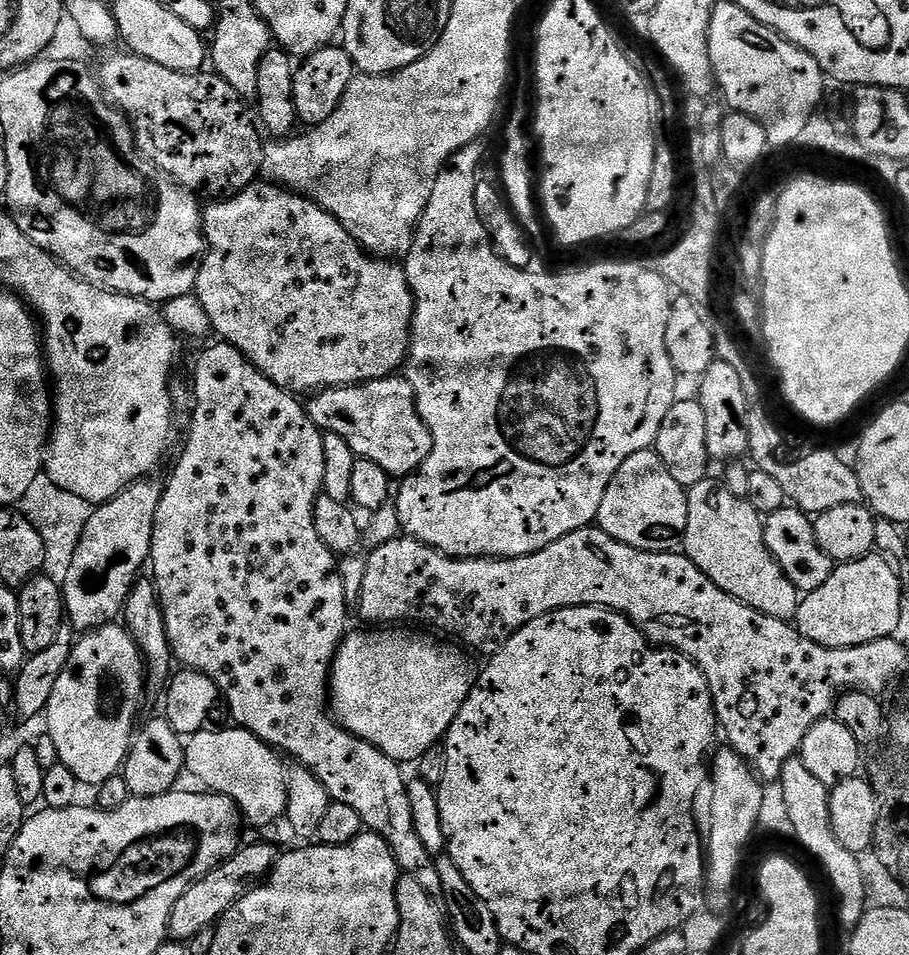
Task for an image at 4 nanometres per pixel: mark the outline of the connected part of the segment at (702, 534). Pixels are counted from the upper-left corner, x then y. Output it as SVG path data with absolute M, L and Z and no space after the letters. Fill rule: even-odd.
M706 478L687 489L688 517L682 541L683 555L688 556L690 562L694 562L694 566L698 566L698 570L702 570L702 574L706 574L710 582L714 582L714 586L726 590L726 594L738 598L738 602L762 614L770 614L770 618L791 621L800 605L802 593L796 589L794 582L790 582L790 578L786 578L782 566L778 566L778 562L770 554L764 537L764 520L743 496L730 494L728 488L717 481L716 484L712 478Z

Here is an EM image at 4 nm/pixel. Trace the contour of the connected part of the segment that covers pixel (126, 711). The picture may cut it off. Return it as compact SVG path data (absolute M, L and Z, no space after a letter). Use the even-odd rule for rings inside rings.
M116 622L95 628L79 639L68 661L63 661L58 682L50 695L46 709L49 737L54 738L54 750L58 750L60 763L70 770L79 783L101 784L123 769L124 760L132 749L132 737L138 728L136 715L140 712L140 703L146 700L145 660L128 629Z

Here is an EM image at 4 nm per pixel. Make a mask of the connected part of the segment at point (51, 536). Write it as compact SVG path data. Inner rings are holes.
M30 474L30 483L27 487L21 490L20 496L16 496L16 506L43 536L46 546L43 575L62 586L74 560L74 553L80 544L82 532L93 516L95 507L88 500L70 494L69 491L64 491L60 487L54 487L53 484L41 478L35 478L33 474Z

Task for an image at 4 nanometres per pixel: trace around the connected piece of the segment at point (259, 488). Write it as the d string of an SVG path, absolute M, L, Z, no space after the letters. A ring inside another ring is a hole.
M215 342L196 360L196 377L192 384L196 387L196 409L192 412L192 426L188 430L188 441L184 444L184 453L176 464L168 484L163 485L158 502L158 514L154 514L152 527L152 554L150 557L151 579L155 583L156 592L160 598L160 608L164 612L166 638L172 649L172 655L185 669L201 672L206 678L214 682L220 689L223 703L233 716L235 723L247 732L253 732L262 742L266 742L277 753L285 757L293 756L297 765L309 768L322 782L328 791L329 801L351 806L362 818L365 829L378 834L390 846L396 859L396 865L407 879L419 882L422 890L433 898L442 897L442 878L438 878L436 860L422 846L421 838L414 830L413 811L407 794L409 781L400 773L401 765L390 759L382 750L378 750L370 742L350 734L342 725L337 724L336 717L330 711L330 677L332 663L340 643L349 631L348 607L350 601L344 583L340 577L337 557L318 538L318 530L314 530L314 506L322 494L324 487L324 452L323 440L325 433L308 417L307 407L299 404L297 397L284 388L274 386L270 378L266 378L233 344Z

